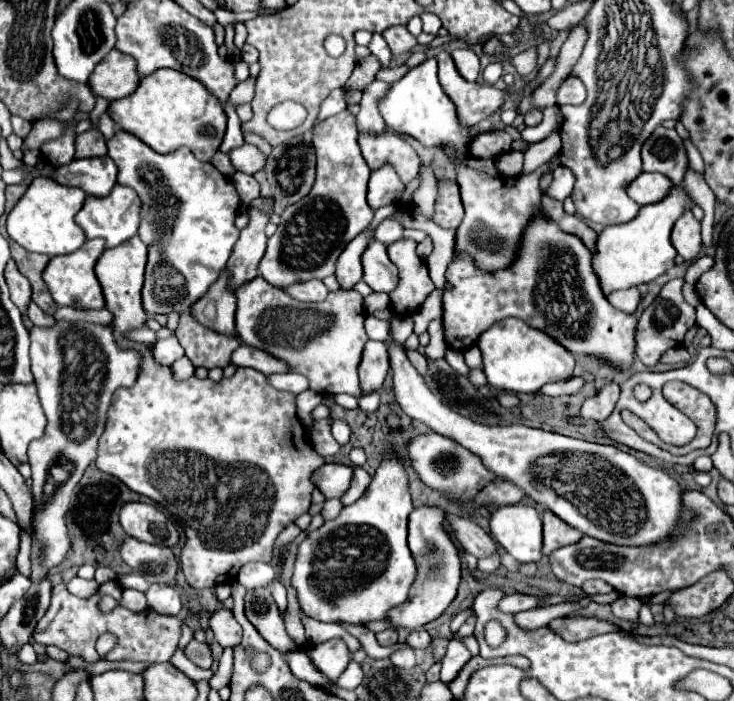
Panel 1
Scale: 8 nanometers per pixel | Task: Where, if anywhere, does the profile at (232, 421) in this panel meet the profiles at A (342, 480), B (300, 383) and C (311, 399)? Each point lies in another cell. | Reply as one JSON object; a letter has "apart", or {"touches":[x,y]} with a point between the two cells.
{"A":{"touches":[314,471]},"B":{"touches":[277,389]},"C":{"touches":[297,416]}}

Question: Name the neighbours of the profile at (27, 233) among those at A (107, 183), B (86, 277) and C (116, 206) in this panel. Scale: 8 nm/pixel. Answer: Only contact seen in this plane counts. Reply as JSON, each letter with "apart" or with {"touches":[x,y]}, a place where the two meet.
{"A":{"touches":[64,184]},"B":{"touches":[70,252]},"C":{"touches":[77,223]}}

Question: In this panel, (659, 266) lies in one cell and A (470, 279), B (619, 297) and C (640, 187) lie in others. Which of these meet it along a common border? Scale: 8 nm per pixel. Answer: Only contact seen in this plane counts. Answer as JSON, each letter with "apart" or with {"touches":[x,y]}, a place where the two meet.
{"A":{"touches":[597,277]},"B":{"touches":[622,288]},"C":{"touches":[658,200]}}

